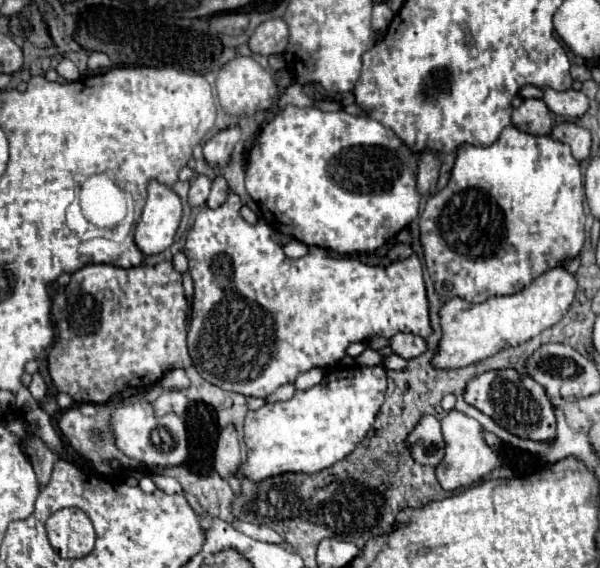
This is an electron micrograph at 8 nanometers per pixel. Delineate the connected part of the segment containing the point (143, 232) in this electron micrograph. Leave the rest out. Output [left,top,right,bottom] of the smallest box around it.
[134,181,182,255]

